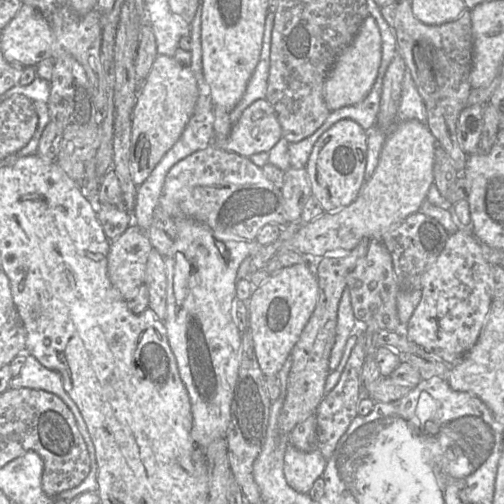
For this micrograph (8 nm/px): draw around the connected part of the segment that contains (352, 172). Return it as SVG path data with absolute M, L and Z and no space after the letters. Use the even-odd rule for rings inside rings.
M342 119L325 131L316 141L305 167L314 195L324 213L351 205L365 183L367 163L367 131L349 119Z

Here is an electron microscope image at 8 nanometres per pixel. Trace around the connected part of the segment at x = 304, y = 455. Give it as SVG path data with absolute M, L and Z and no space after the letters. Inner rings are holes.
M289 443L283 468L287 484L298 493L308 494L315 480L322 478L327 461L318 449L303 452Z

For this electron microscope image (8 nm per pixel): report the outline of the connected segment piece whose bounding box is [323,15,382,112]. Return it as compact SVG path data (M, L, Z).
M368 15L353 41L340 53L323 85L330 112L361 103L371 92L382 60L382 39L376 20Z

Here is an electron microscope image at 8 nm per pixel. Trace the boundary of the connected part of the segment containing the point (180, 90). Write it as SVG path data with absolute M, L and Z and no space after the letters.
M157 55L148 76L139 87L131 116L129 167L137 187L146 181L178 141L194 112L197 99L197 82L190 67L181 65L173 57Z

